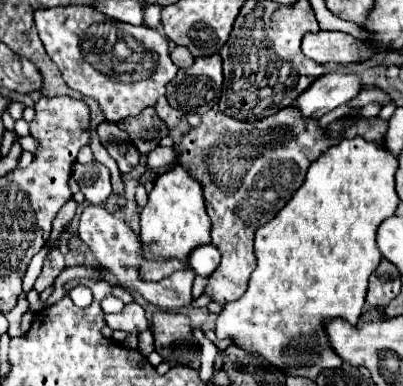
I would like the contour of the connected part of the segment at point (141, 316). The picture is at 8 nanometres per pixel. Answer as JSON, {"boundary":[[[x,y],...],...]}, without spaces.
{"boundary":[[[137,302],[125,304],[125,308],[117,314],[105,314],[105,320],[107,320],[107,326],[111,326],[113,330],[129,332],[129,336],[127,336],[129,340],[135,340],[137,332],[149,328],[149,322],[145,318],[145,310]]]}

